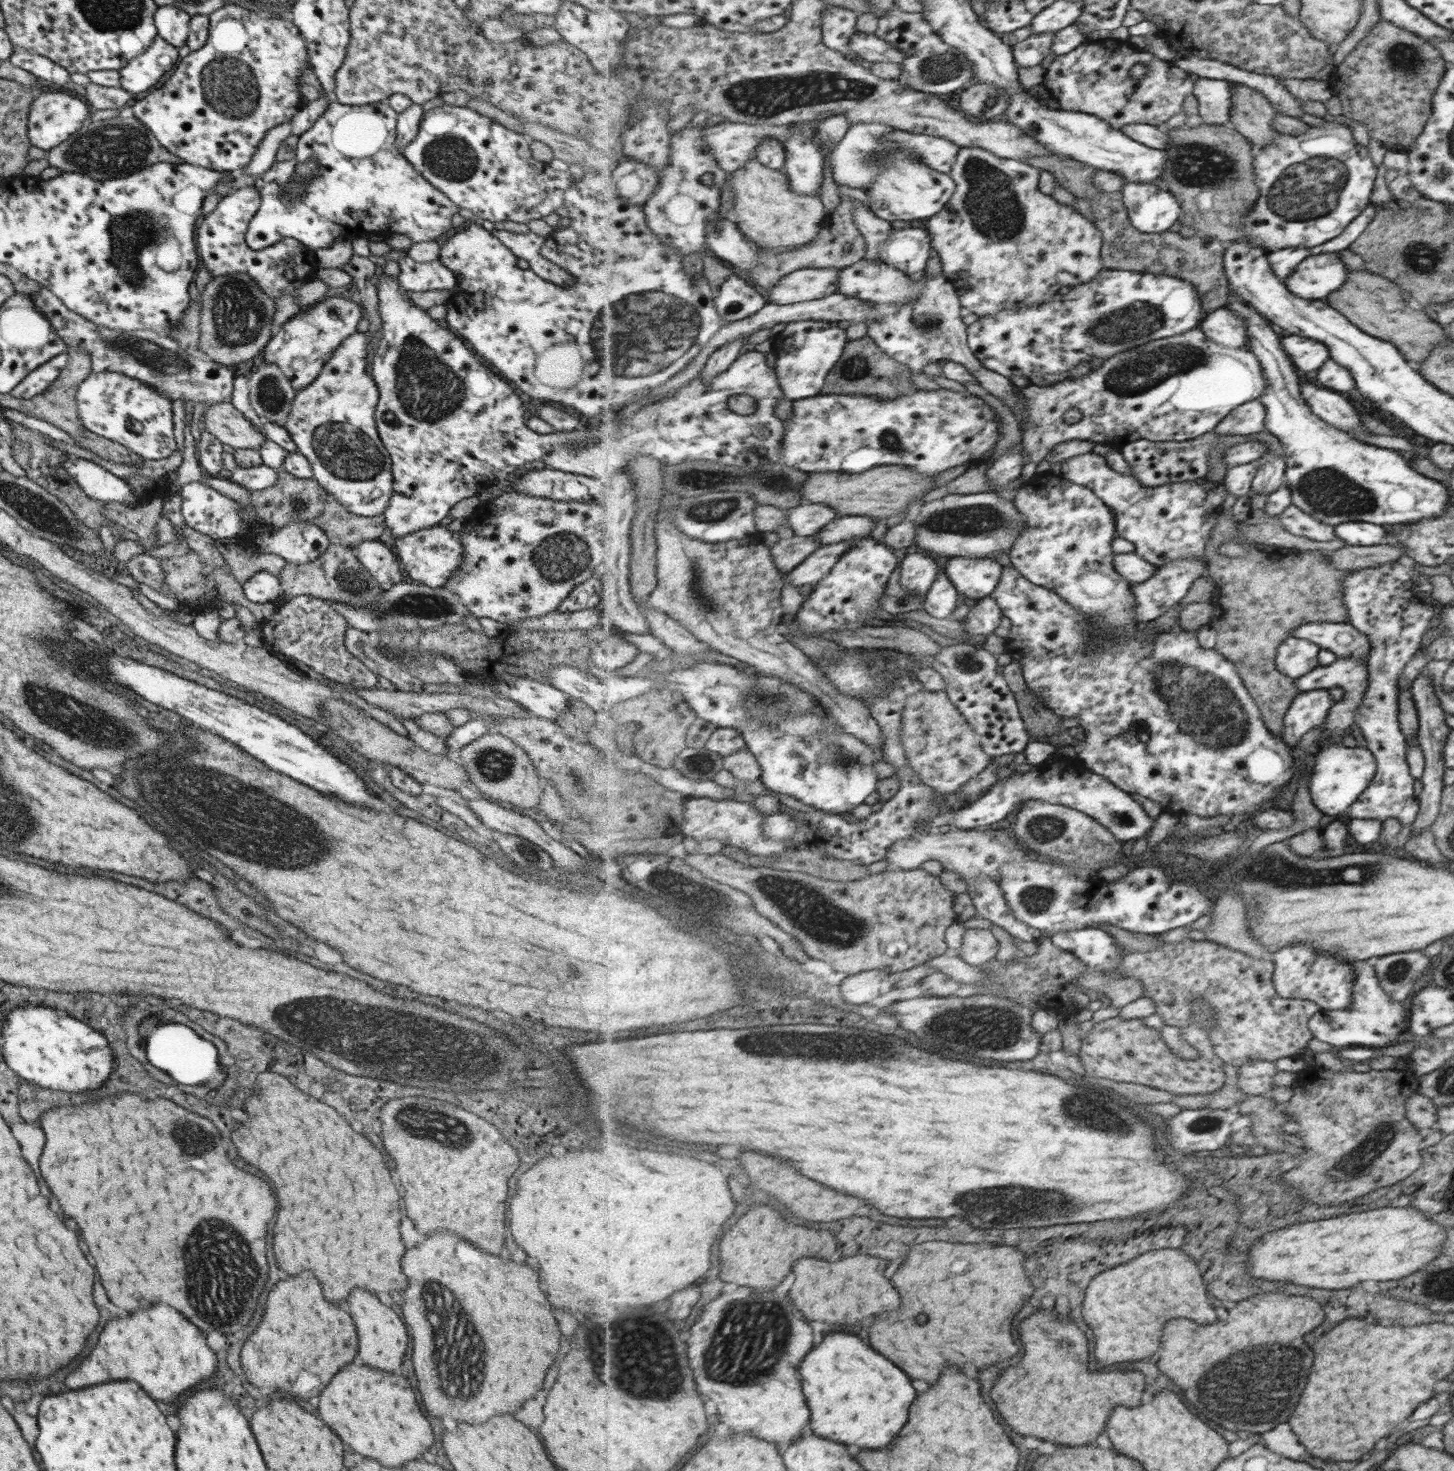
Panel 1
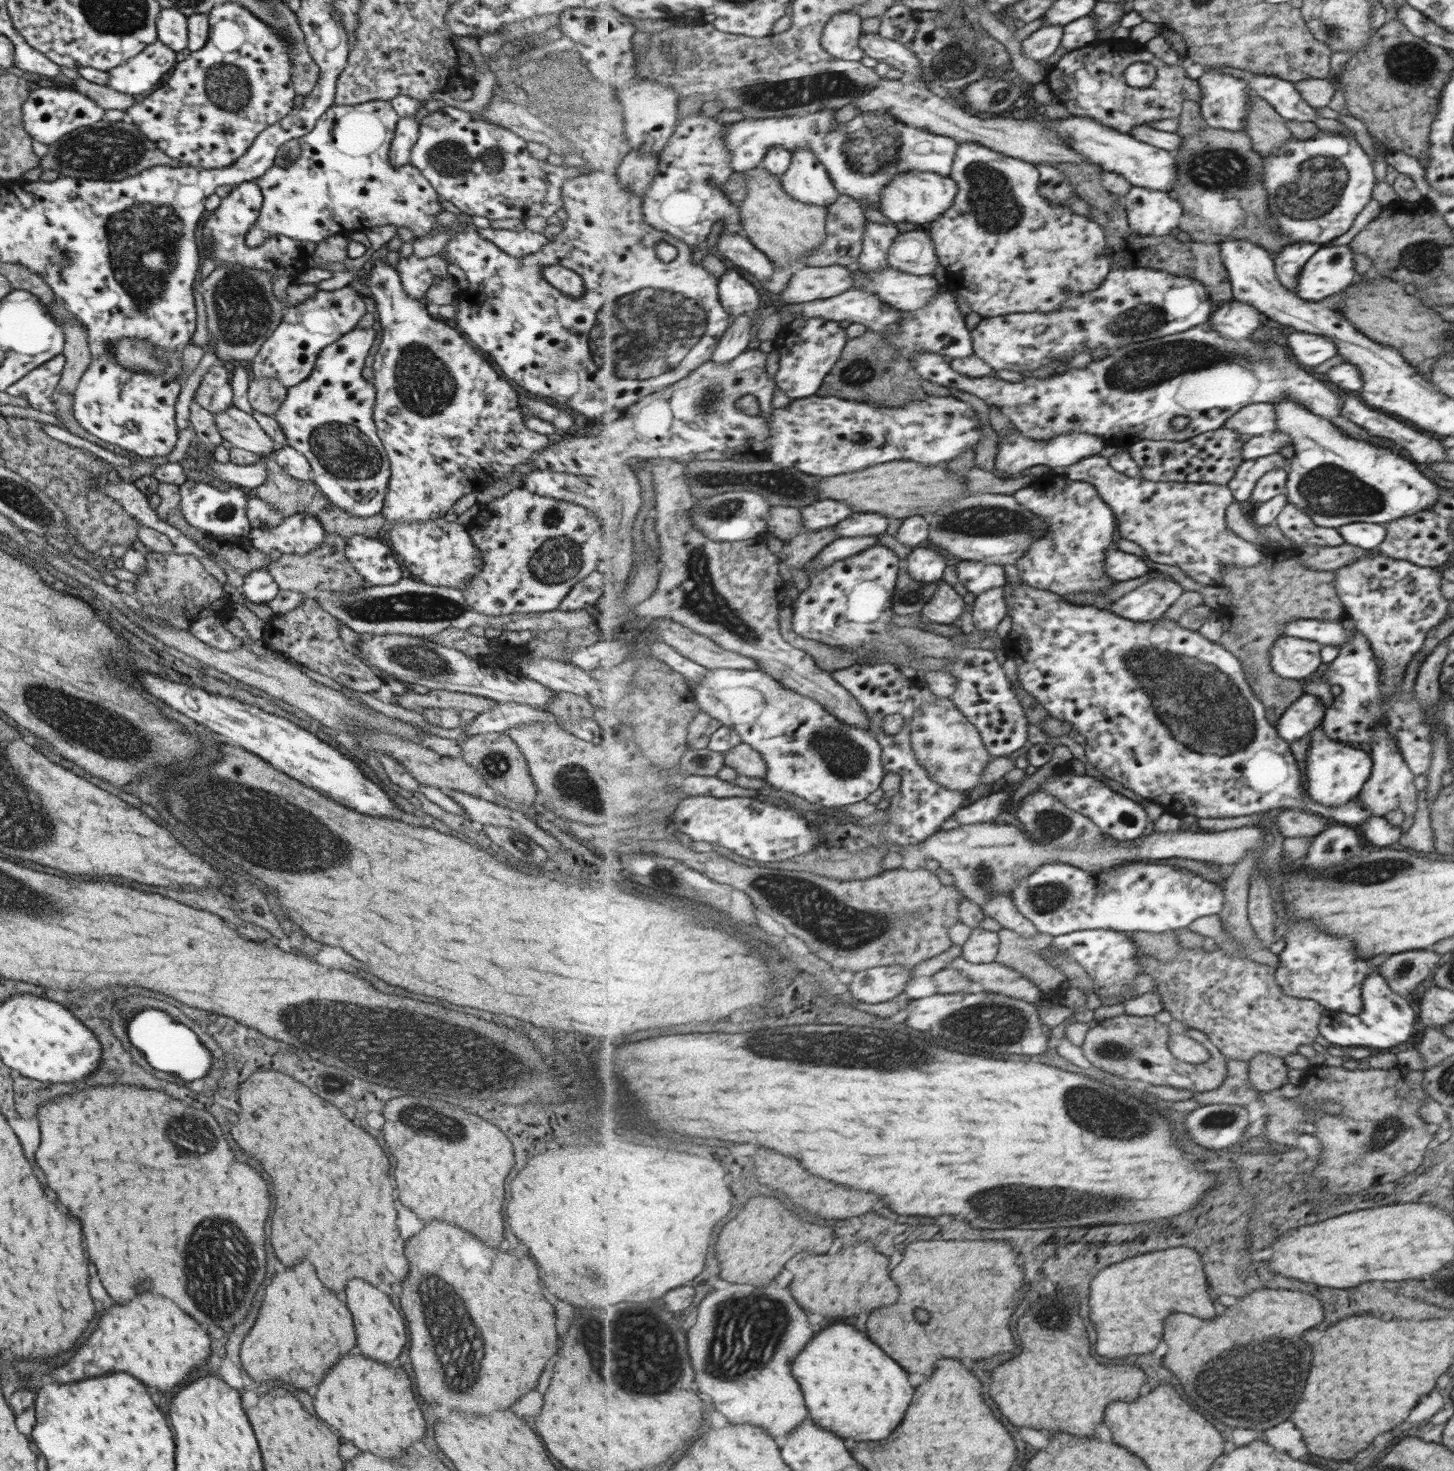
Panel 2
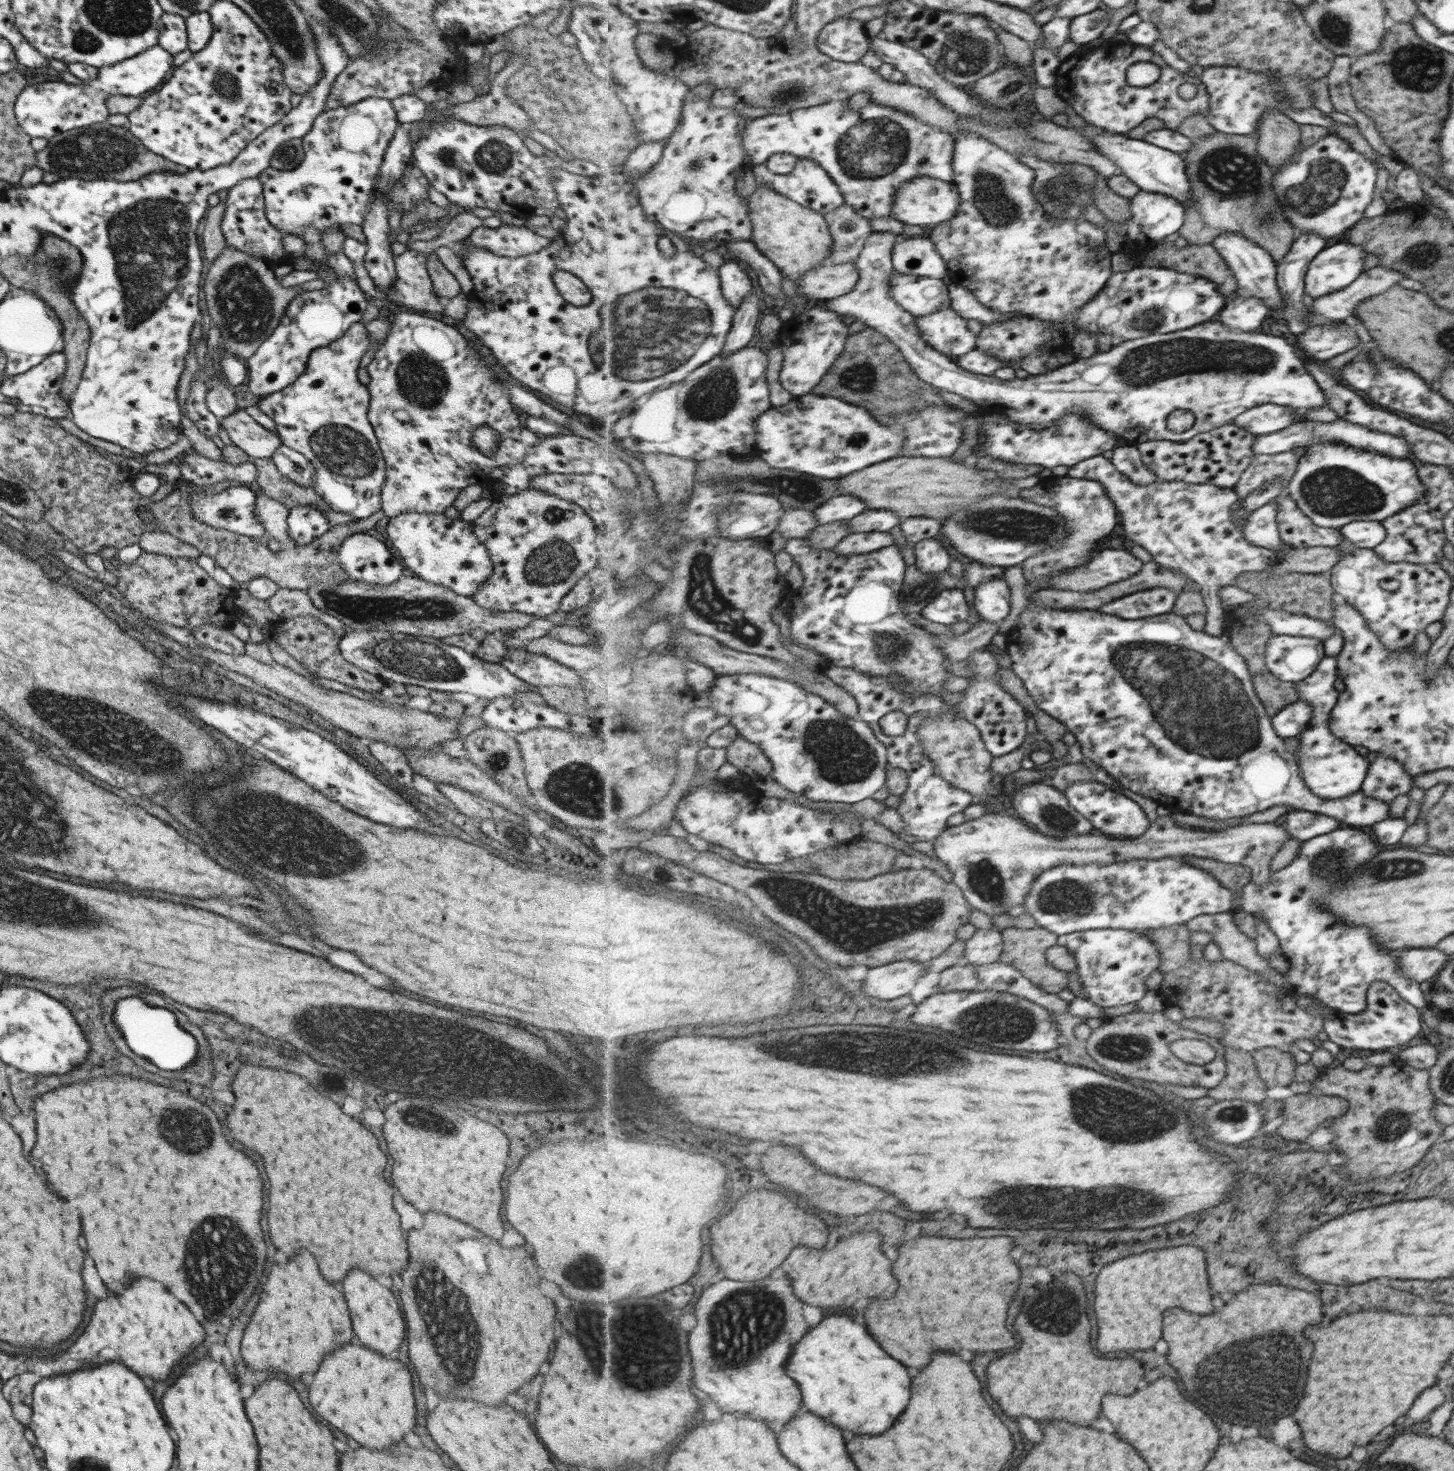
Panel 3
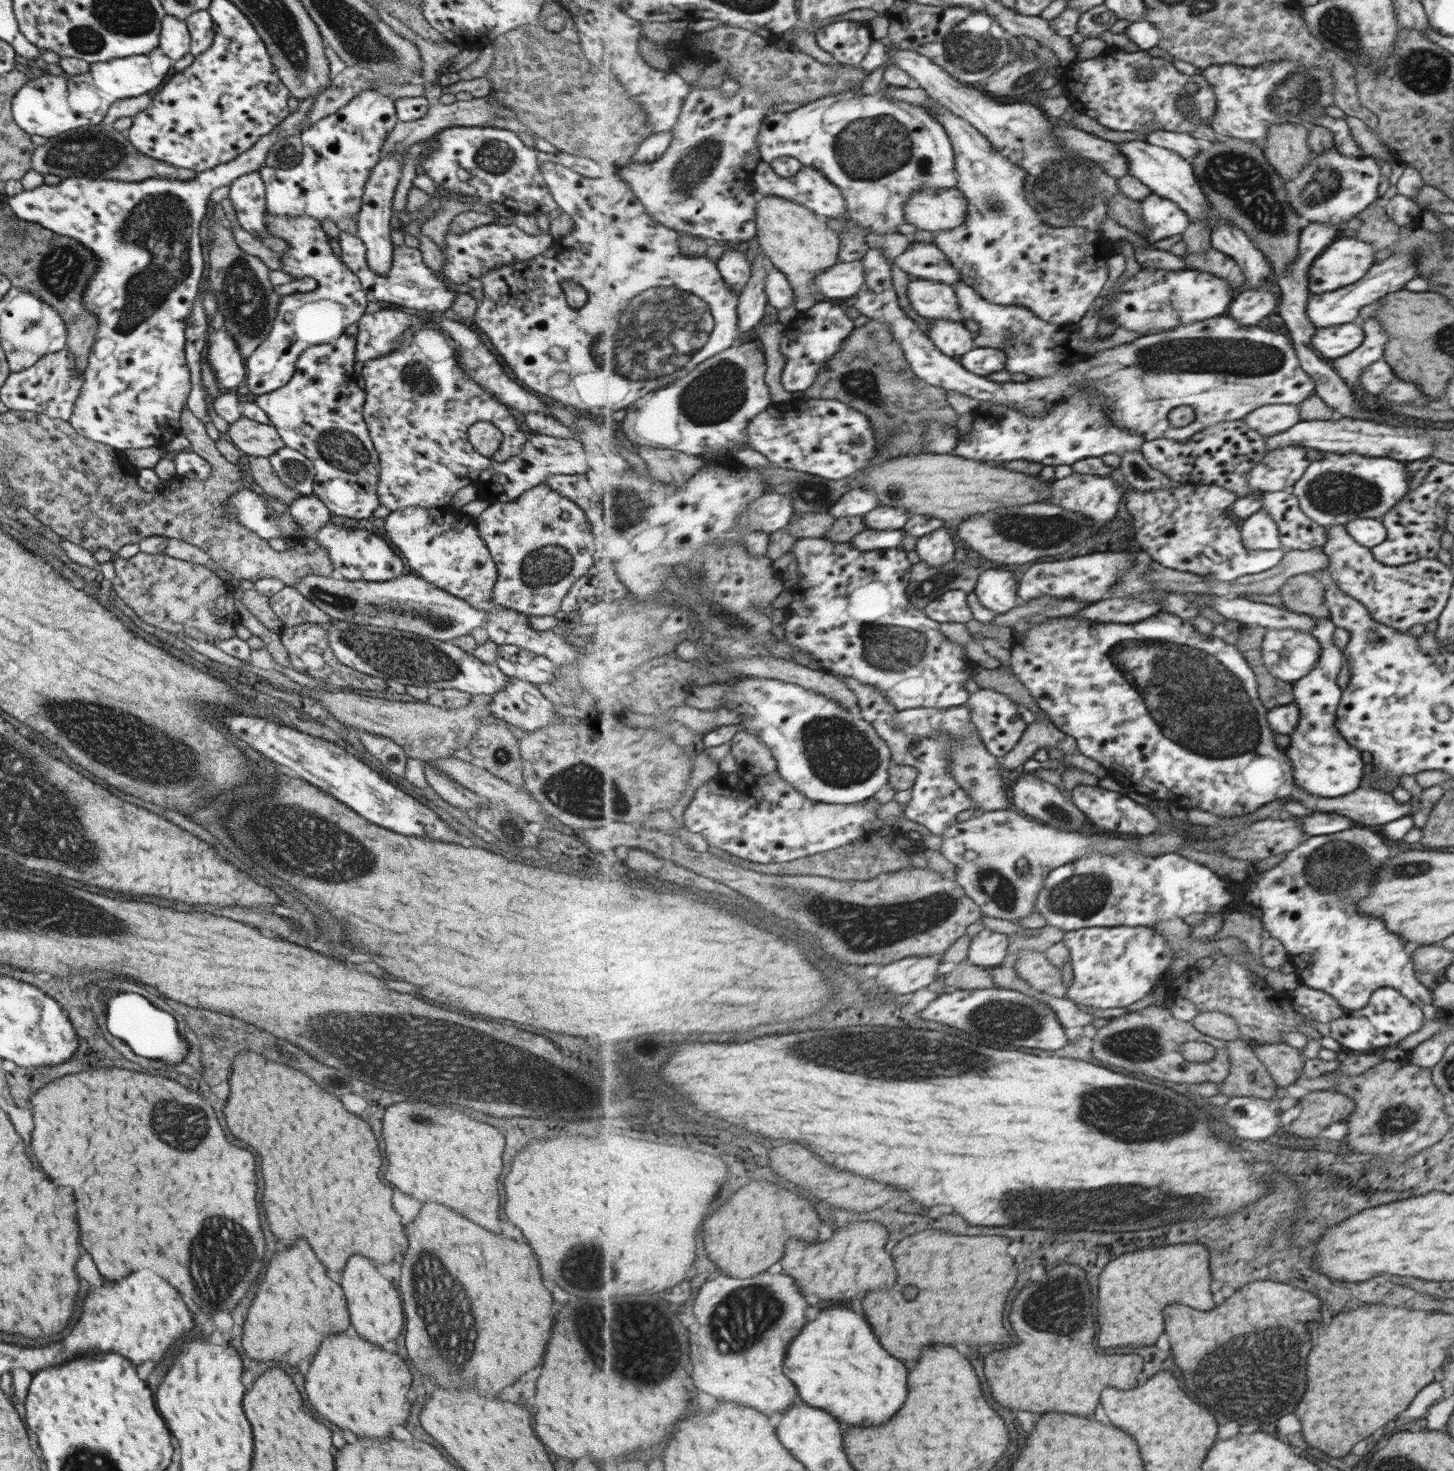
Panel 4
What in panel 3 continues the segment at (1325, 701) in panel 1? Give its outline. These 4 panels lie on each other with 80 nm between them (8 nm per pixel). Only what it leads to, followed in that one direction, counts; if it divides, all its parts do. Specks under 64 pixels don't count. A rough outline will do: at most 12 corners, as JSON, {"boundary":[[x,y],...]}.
{"boundary":[[1299,702],[1270,717],[1281,738],[1302,733],[1310,723],[1311,706]]}

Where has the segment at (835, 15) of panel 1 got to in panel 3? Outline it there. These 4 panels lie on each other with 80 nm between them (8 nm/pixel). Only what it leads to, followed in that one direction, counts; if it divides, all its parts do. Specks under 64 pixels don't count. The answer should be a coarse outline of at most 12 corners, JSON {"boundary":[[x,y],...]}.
{"boundary":[[845,16],[825,25],[817,47],[859,62],[870,50],[866,23]]}

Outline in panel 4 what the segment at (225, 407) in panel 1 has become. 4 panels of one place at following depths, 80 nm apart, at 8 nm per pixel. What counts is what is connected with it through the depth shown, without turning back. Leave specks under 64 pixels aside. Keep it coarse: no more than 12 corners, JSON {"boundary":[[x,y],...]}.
{"boundary":[[245,415],[229,423],[231,446],[267,457],[284,446],[273,426]]}

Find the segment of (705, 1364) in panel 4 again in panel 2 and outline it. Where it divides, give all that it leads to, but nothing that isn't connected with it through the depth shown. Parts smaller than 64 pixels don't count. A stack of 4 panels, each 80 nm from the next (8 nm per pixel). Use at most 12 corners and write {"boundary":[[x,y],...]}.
{"boundary":[[777,1282],[711,1292],[689,1332],[730,1424],[790,1436],[809,1316]]}

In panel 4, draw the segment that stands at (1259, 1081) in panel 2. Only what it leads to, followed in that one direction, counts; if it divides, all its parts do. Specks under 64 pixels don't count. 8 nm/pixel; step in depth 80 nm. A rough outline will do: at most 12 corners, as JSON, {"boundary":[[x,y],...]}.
{"boundary":[[1285,1042],[1254,1049],[1277,1087],[1298,1083],[1305,1060]]}

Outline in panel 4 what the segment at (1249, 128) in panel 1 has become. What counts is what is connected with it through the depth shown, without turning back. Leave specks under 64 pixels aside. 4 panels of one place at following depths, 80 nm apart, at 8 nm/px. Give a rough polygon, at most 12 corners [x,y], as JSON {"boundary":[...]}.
{"boundary":[[1307,127],[1267,129],[1264,153],[1282,180],[1308,165]]}

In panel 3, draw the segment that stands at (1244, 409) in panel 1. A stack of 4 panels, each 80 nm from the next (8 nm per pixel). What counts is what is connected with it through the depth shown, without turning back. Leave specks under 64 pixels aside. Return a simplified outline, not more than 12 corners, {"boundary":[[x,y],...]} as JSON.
{"boundary":[[1259,405],[1233,420],[1268,435],[1293,422],[1290,407]]}

